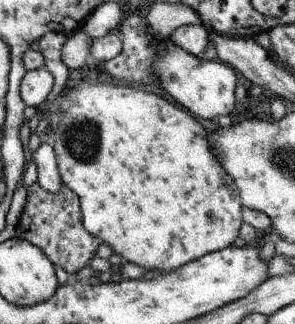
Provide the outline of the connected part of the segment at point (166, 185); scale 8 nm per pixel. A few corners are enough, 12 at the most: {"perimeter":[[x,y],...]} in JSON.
{"perimeter":[[81,83],[48,114],[89,235],[159,276],[234,245],[185,109]]}

